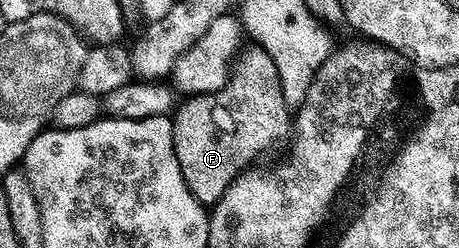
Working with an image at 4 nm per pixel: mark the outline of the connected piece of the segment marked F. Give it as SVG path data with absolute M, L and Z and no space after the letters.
M248 44L241 49L229 75L228 83L220 90L215 90L213 94L194 94L185 97L183 101L177 105L172 118L172 135L174 136L174 156L178 156L178 168L182 168L182 176L186 180L188 190L203 204L215 204L226 192L226 188L230 188L230 184L239 174L243 174L249 169L275 142L280 142L289 137L290 134L290 107L286 104L286 100L282 96L282 80L278 76L278 68L274 64L274 60L264 49L258 44Z

